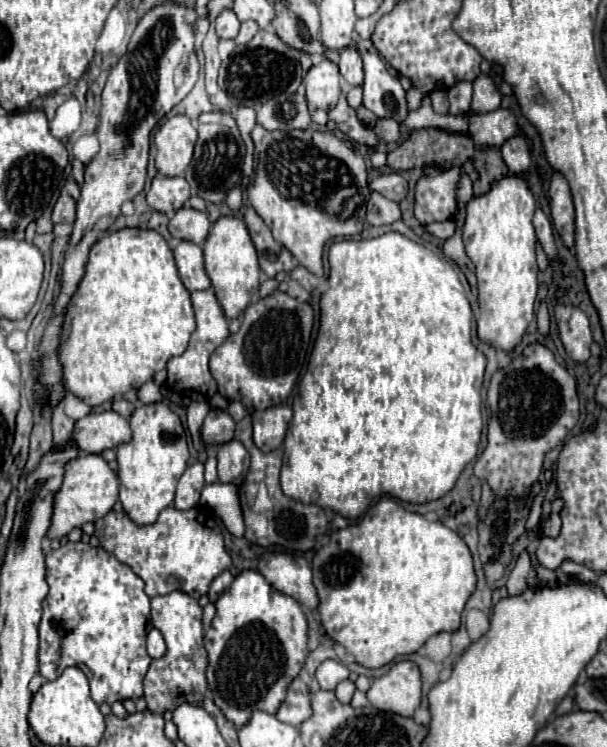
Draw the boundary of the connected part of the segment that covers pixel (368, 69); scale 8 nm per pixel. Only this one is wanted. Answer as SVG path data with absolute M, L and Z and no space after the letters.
M363 54L365 84L363 84L363 106L369 108L377 118L393 118L403 122L409 114L405 90L401 82L387 72L385 62L379 54Z

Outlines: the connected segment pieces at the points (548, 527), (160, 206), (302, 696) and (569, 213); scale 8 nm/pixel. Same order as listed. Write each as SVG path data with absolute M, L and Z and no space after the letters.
M551 514L547 520L543 520L543 532L547 536L557 534L559 530L561 530L561 518L559 518L559 514Z
M183 176L175 178L153 178L151 190L147 192L147 204L163 214L173 214L189 200L189 186Z
M295 680L287 688L287 696L283 704L279 706L275 718L291 726L299 726L303 720L311 716L311 712L313 710L311 710L311 700L309 700L309 688L301 680Z
M553 174L551 184L549 184L549 198L551 198L553 226L557 228L563 244L567 248L573 248L575 210L573 210L573 198L571 198L569 184L561 174Z

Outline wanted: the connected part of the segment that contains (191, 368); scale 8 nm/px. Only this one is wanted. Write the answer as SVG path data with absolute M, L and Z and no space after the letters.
M213 288L207 290L197 290L191 292L191 302L193 302L193 312L195 312L195 322L197 328L191 334L191 340L187 344L187 350L181 356L175 356L167 362L167 386L171 392L181 394L181 396L189 396L193 400L207 400L217 392L217 382L209 372L209 356L213 354L213 350L223 344L229 336L229 328L227 328L227 320L223 316L223 310L215 298Z

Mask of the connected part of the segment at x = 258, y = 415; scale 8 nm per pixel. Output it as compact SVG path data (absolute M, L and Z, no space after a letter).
M287 404L253 412L253 440L259 450L271 452L283 444L293 410Z

